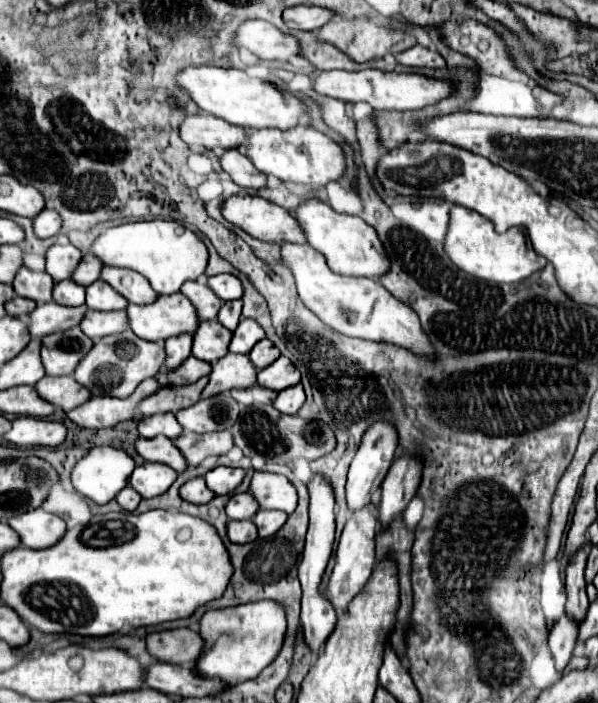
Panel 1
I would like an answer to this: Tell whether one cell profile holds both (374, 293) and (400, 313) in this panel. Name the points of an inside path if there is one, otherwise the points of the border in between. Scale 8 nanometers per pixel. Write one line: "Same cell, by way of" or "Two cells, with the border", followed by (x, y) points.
Same cell, by way of (383, 297), (389, 313)

